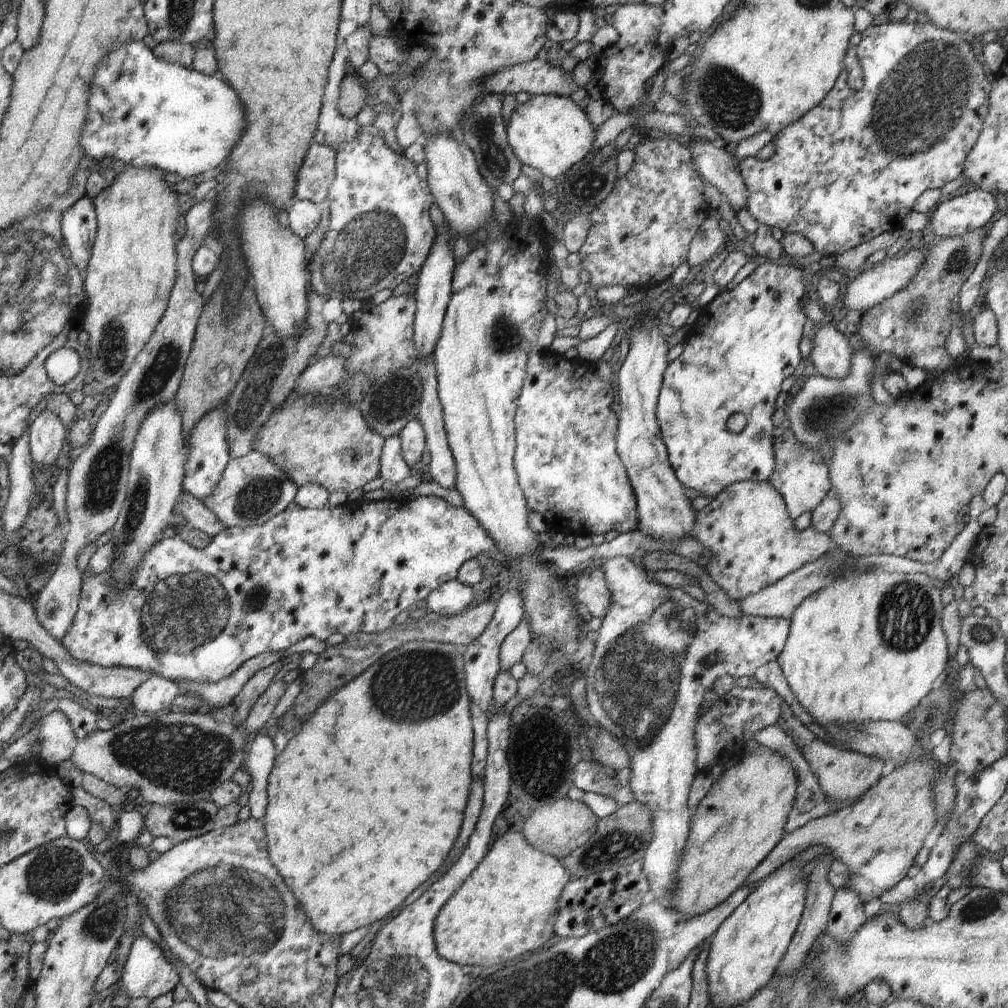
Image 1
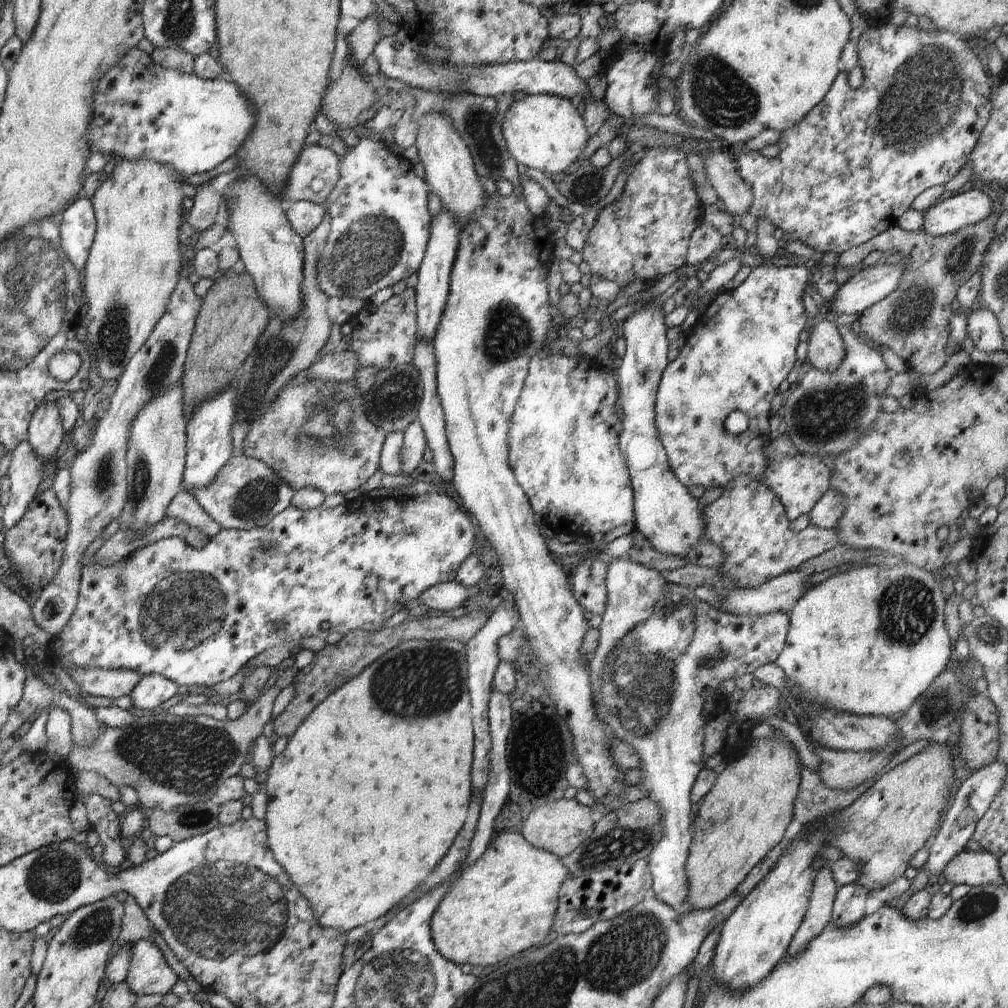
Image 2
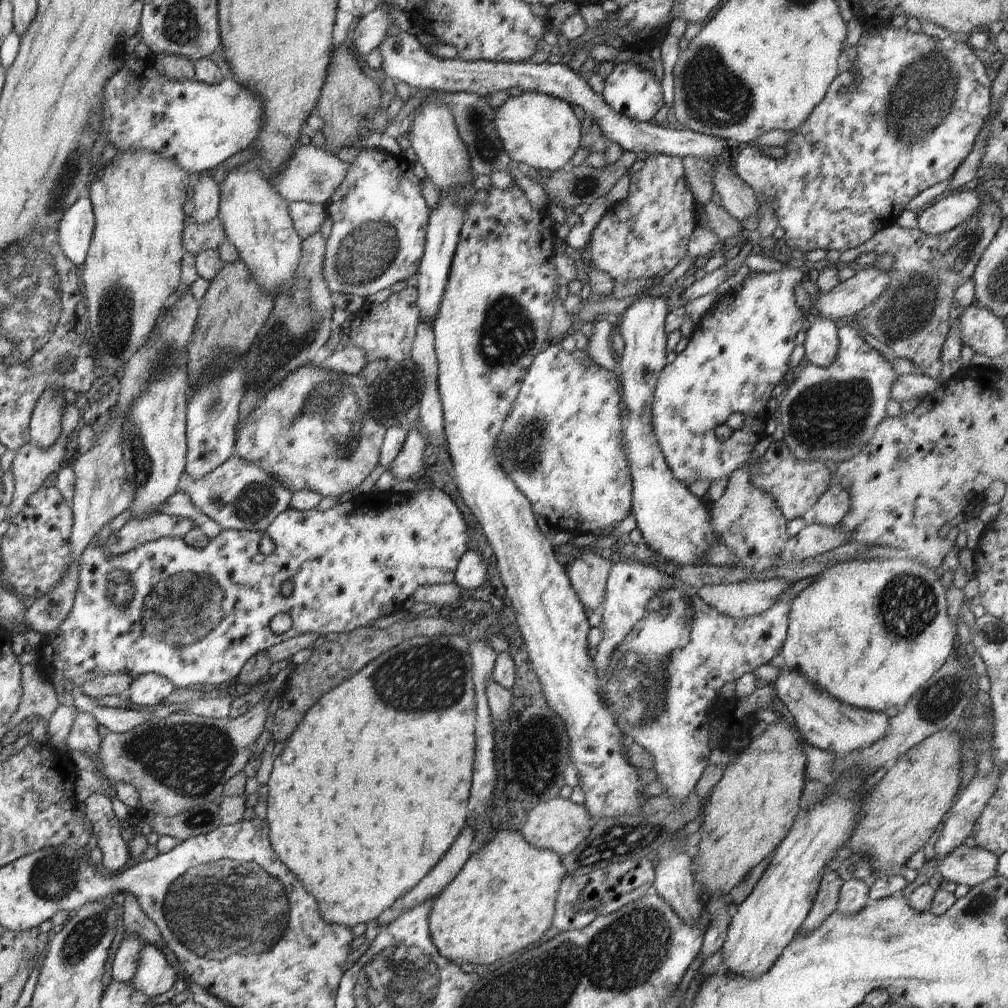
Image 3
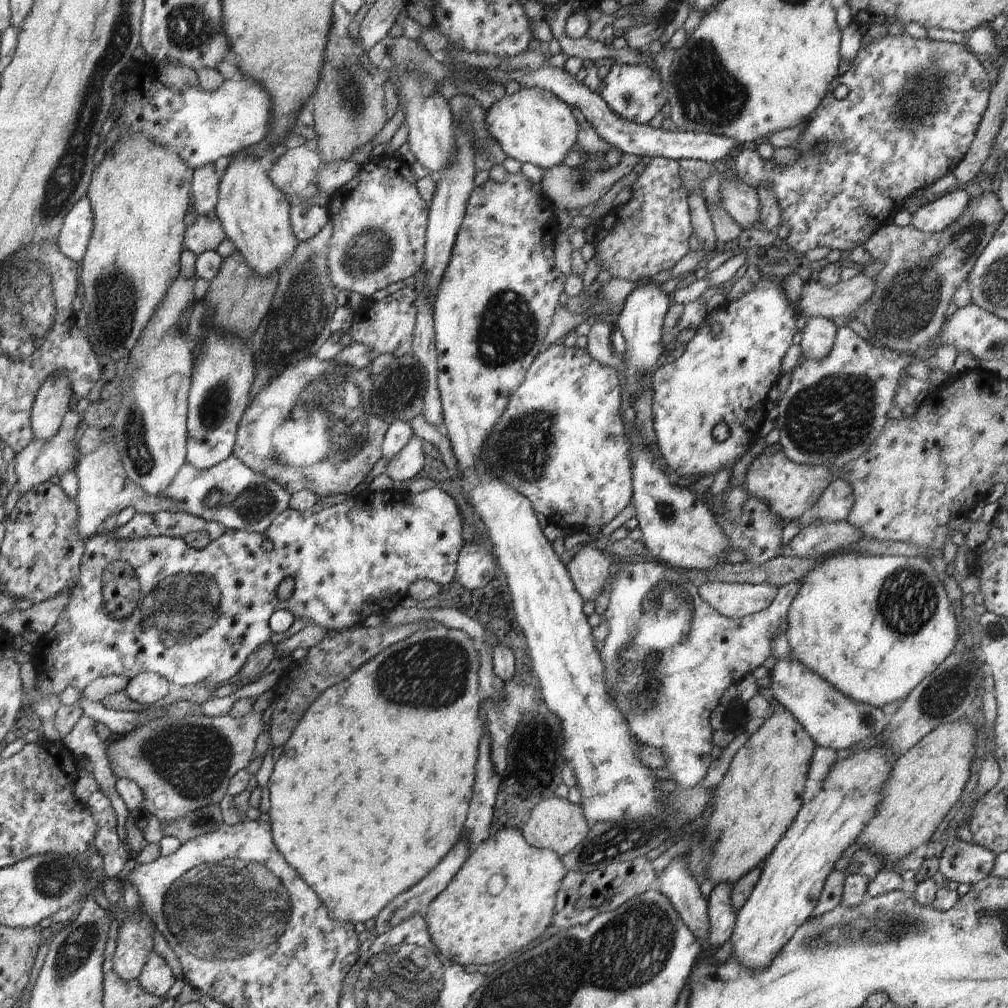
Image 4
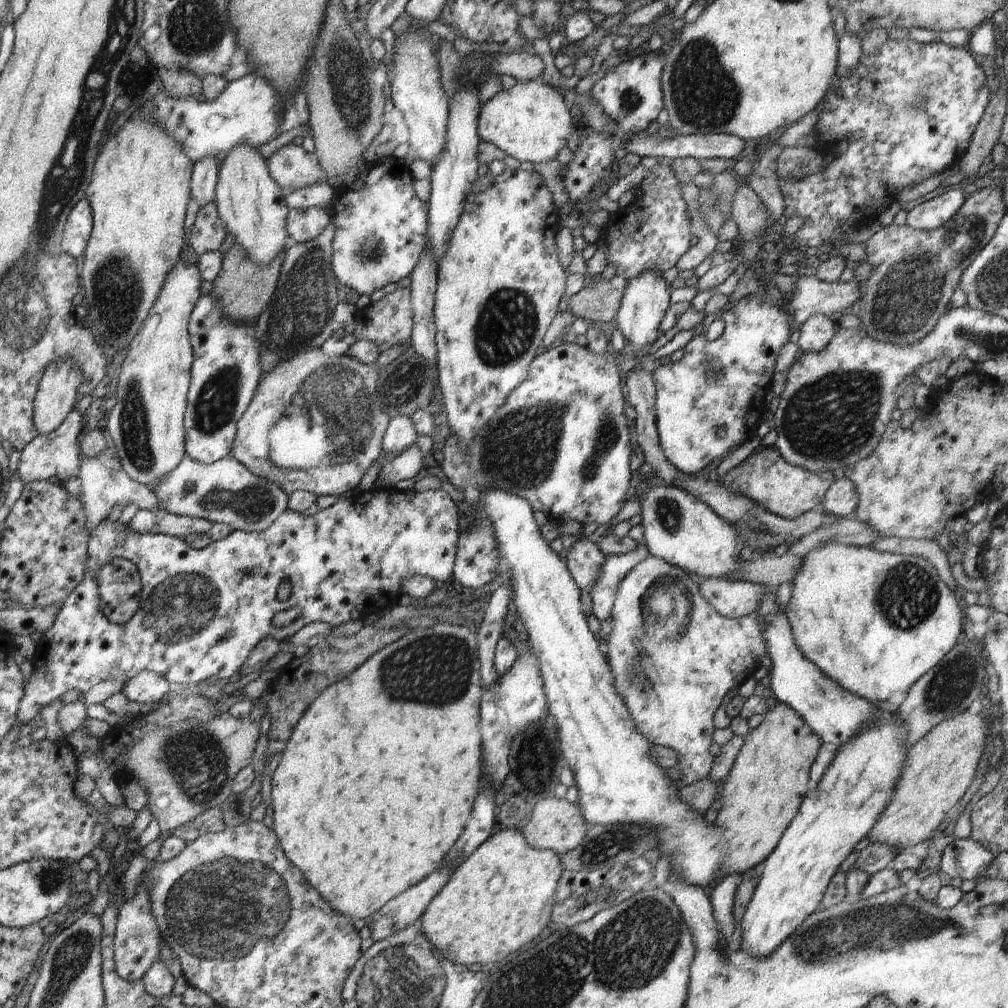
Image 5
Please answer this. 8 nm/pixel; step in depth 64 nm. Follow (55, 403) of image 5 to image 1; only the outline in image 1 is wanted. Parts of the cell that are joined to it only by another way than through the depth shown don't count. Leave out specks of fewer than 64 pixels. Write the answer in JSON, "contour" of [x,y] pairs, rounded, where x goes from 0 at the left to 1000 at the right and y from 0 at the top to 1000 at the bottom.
{"contour":[[[44,407],[29,423],[30,450],[32,457],[44,464],[55,462],[63,442],[66,425],[48,407]]]}

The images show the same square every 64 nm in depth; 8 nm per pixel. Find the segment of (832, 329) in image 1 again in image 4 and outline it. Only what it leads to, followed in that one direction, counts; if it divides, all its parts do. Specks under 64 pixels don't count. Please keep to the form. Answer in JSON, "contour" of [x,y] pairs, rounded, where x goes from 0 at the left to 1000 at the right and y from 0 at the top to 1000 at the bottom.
{"contour":[[[804,314],[796,331],[794,345],[801,356],[815,358],[827,344],[830,323],[825,316],[818,314]]]}

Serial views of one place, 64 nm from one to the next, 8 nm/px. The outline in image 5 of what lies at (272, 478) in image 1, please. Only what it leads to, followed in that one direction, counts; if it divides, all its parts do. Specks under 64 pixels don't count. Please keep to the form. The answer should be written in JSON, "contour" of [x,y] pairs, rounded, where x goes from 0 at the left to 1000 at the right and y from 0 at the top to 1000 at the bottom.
{"contour":[[[185,452],[177,463],[157,478],[152,490],[159,505],[171,511],[221,519],[232,527],[262,528],[286,505],[287,492],[273,479],[253,472],[231,453],[211,460],[197,460]]]}

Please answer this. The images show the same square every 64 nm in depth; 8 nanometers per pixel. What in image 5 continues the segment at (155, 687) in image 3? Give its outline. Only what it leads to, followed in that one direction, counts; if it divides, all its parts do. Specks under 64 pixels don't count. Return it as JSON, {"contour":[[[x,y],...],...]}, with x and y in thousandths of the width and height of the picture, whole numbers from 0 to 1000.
{"contour":[[[142,666],[124,677],[121,688],[127,694],[141,698],[163,693],[172,683],[165,673],[152,666]]]}

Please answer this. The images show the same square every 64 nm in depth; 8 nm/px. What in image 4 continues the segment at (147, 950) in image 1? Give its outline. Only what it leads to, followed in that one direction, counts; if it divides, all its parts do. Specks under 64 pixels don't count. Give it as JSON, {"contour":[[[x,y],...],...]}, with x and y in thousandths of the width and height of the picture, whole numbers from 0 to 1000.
{"contour":[[[150,943],[135,973],[144,984],[162,990],[163,986],[172,980],[174,969],[165,952],[154,943]]]}

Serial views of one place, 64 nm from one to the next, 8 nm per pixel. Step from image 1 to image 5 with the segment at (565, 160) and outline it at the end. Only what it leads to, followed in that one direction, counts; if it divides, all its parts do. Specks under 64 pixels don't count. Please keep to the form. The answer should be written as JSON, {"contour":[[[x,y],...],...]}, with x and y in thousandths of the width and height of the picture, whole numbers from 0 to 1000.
{"contour":[[[537,79],[514,81],[507,89],[499,89],[480,104],[473,120],[473,134],[517,162],[546,162],[572,128],[564,109],[565,104],[553,89]]]}

